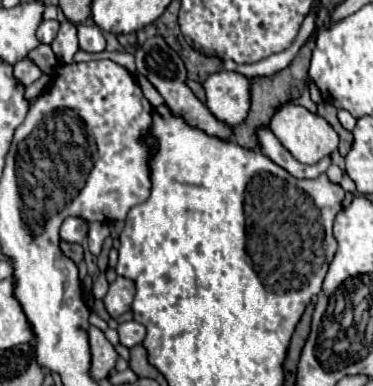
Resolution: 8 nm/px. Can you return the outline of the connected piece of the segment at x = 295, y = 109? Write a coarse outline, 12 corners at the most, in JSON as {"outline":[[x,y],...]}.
{"outline":[[284,103],[270,119],[278,141],[316,163],[338,147],[318,113]]}

